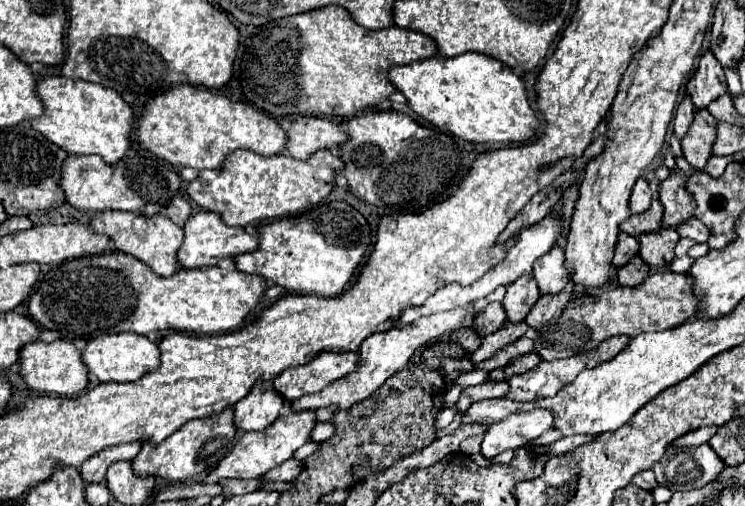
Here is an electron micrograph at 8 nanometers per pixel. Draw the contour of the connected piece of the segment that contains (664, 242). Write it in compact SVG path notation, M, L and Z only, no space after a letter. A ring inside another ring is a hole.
M660 230L654 234L642 234L638 238L640 242L640 256L642 260L658 270L658 268L666 268L672 260L674 260L674 246L680 240L676 230Z

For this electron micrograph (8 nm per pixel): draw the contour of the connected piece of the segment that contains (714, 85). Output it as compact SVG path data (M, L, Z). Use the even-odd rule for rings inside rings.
M710 50L702 54L694 76L686 84L686 92L696 110L706 108L710 102L714 102L714 98L720 98L728 92L724 70Z

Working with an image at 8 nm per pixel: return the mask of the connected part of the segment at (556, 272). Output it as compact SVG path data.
M554 246L548 254L538 258L538 262L534 262L534 280L538 282L540 294L558 294L564 290L570 282L570 272L564 268L564 250L560 246Z

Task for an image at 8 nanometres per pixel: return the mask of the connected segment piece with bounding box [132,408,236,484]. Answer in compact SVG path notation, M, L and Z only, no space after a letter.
M226 408L218 416L198 418L194 422L186 422L186 426L182 426L178 432L174 432L172 436L168 436L166 442L160 442L160 444L144 442L142 450L132 460L134 474L138 474L140 478L148 478L148 476L162 478L162 480L166 480L170 484L186 482L190 478L202 480L202 476L208 476L214 470L214 466L234 446L236 426L234 426L232 418L234 418L234 410Z

